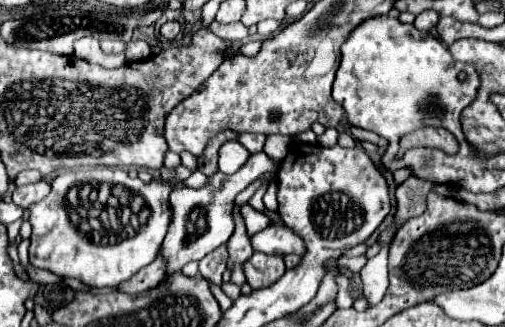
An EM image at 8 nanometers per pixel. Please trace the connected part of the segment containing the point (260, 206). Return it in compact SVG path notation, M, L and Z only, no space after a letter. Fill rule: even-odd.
M264 180L261 187L255 192L255 194L249 201L249 204L259 212L263 212L264 209L263 196L268 186L269 186L268 181Z

